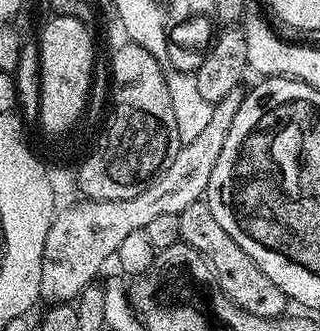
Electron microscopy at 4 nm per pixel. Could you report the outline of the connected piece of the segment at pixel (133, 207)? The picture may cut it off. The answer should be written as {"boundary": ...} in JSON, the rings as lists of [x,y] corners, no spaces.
{"boundary":[[[240,87],[231,90],[227,98],[213,105],[211,122],[189,144],[182,144],[175,158],[165,168],[161,169],[160,176],[152,180],[143,190],[143,194],[135,194],[135,198],[123,198],[122,200],[91,200],[86,199],[85,204],[77,204],[74,208],[65,208],[53,217],[51,230],[47,230],[47,238],[43,246],[43,278],[41,279],[41,294],[49,302],[73,302],[80,296],[84,288],[90,287],[93,280],[101,272],[101,267],[108,260],[112,261],[117,255],[119,246],[135,230],[147,226],[147,222],[159,218],[159,214],[171,214],[180,216],[187,206],[191,206],[196,200],[204,197],[207,186],[211,182],[211,170],[215,170],[215,162],[219,162],[219,153],[223,150],[223,142],[227,139],[227,130],[231,130],[231,122],[235,122],[235,114],[243,102],[245,92]]]}

